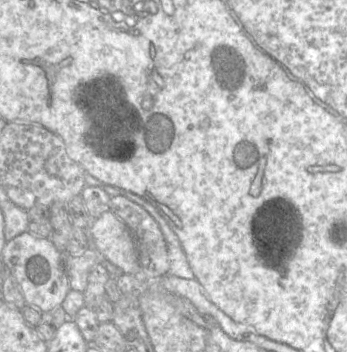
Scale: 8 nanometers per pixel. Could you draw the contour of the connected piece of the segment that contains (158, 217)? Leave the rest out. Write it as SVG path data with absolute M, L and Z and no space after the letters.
M85 172L84 178L86 186L100 187L110 197L124 196L143 207L156 221L166 239L169 253L169 274L186 279L195 278L195 274L190 266L187 254L179 238L153 204L130 191L105 184L87 172Z

